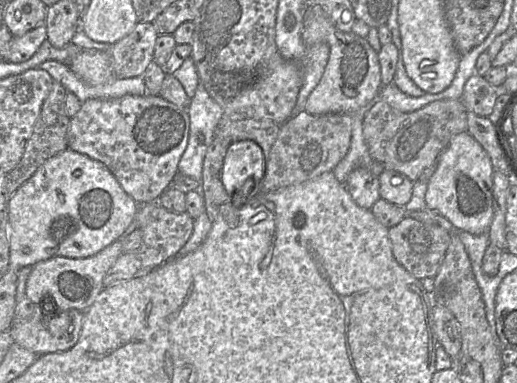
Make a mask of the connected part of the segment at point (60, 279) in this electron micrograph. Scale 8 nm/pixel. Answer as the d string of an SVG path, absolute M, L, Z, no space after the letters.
M116 240L99 251L97 254L87 258L67 258L58 256L40 261L33 265L31 273L27 278L25 288L26 297L34 304L40 304L40 307L42 308L45 305L54 305L54 312L49 312L49 314L55 314L57 312L66 311L69 309L85 311L94 303L97 296L103 290L104 276L116 262L122 252L122 241Z

